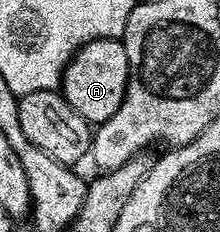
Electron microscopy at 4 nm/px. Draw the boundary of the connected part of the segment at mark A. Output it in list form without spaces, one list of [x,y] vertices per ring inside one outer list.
[[[92,39],[84,43],[73,55],[73,60],[61,72],[60,92],[65,100],[90,125],[107,122],[115,109],[123,105],[123,97],[127,89],[127,49],[121,39]]]

